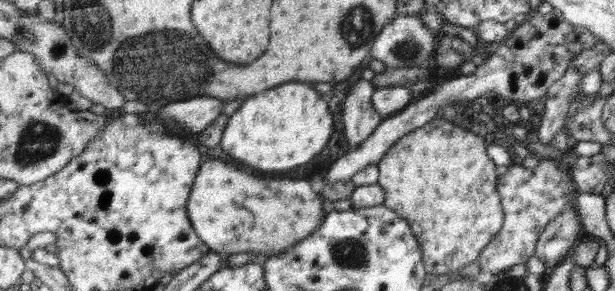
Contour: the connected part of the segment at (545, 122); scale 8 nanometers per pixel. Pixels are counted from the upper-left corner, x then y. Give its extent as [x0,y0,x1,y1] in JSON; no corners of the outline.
[537,69,584,143]

